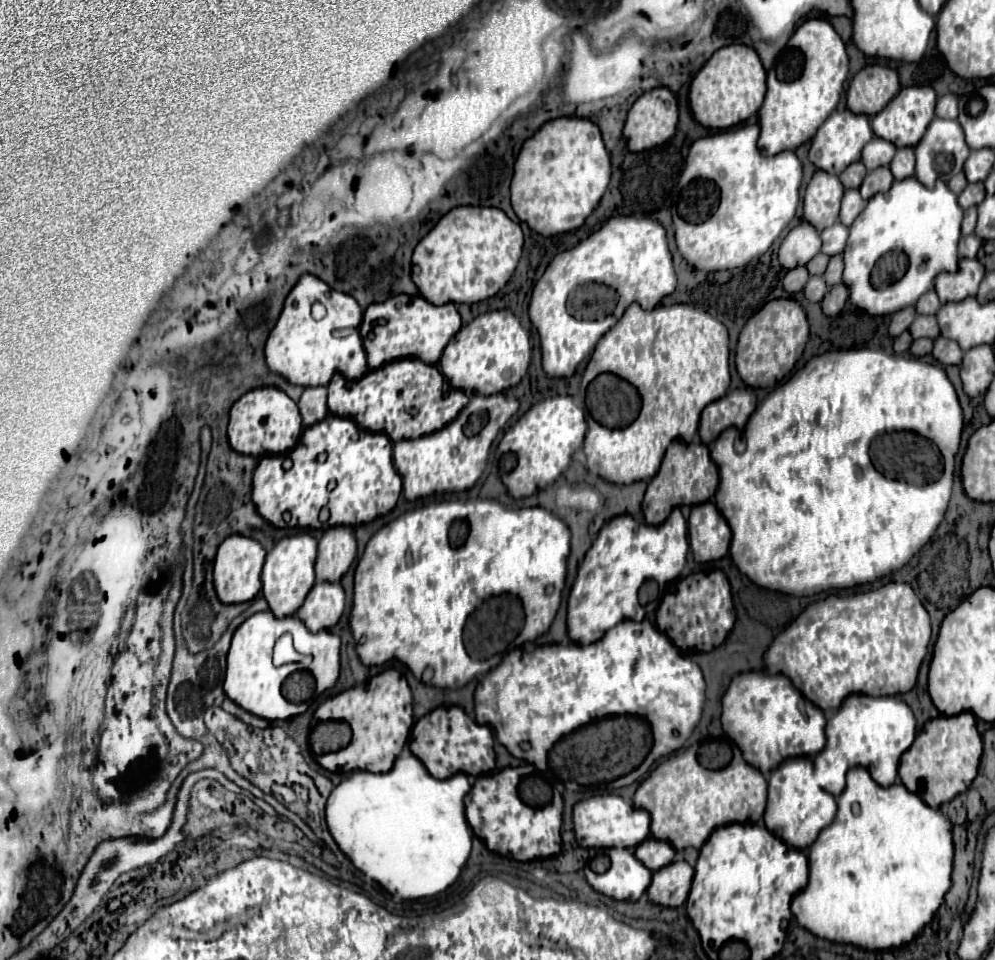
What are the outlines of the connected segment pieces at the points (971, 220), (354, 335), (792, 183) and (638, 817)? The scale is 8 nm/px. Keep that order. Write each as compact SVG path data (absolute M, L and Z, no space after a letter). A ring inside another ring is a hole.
M969 207L969 209L965 211L965 219L963 219L961 233L963 233L963 235L971 235L973 229L975 229L975 223L977 223L977 207Z
M303 275L287 295L281 317L267 337L267 367L273 373L285 377L289 383L301 387L329 385L335 373L341 373L345 379L361 379L369 371L363 341L359 335L361 317L363 309L351 295L333 291L315 275ZM315 301L323 303L327 309L327 315L321 321L315 321L311 317L311 305Z
M743 125L697 139L687 155L685 169L679 177L677 211L673 213L677 249L687 263L701 271L735 269L761 257L781 231L795 217L801 187L801 163L793 151L781 151L775 157L765 157L757 149L759 125Z
M613 793L595 795L595 797L579 801L573 807L573 827L581 847L637 847L649 835L649 813L645 813L645 809L633 807L619 795L613 795Z

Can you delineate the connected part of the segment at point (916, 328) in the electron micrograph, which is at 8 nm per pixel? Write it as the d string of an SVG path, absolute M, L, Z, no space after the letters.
M917 315L913 325L909 327L913 339L919 339L919 337L931 337L935 339L939 335L939 325L937 325L937 319L935 315Z

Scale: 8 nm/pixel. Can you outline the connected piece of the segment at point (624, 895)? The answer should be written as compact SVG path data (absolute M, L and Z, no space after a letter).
M603 849L601 853L603 855L597 855L585 867L585 877L587 877L589 885L597 893L603 893L617 901L637 901L651 883L651 871L645 869L645 865L641 865L641 861L637 861L637 857L633 855L631 849Z

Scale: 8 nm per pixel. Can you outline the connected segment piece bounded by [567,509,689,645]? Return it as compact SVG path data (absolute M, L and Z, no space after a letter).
M673 509L667 521L657 527L639 523L631 515L617 515L607 521L587 551L571 587L567 607L569 637L575 643L589 645L623 619L641 621L645 609L639 603L639 587L651 579L665 591L681 575L688 551L688 525L679 509Z

